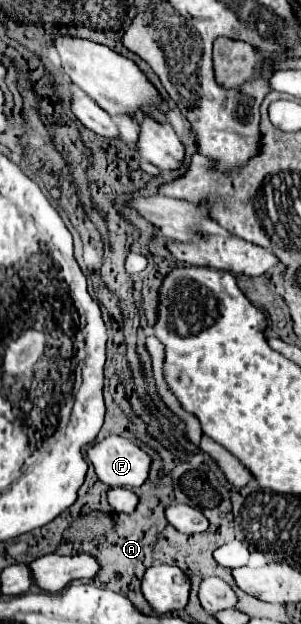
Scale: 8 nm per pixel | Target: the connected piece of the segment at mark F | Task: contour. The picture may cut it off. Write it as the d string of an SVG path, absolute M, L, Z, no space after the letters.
M110 435L94 443L86 457L94 465L98 479L108 487L142 487L152 465L152 457L122 435Z

